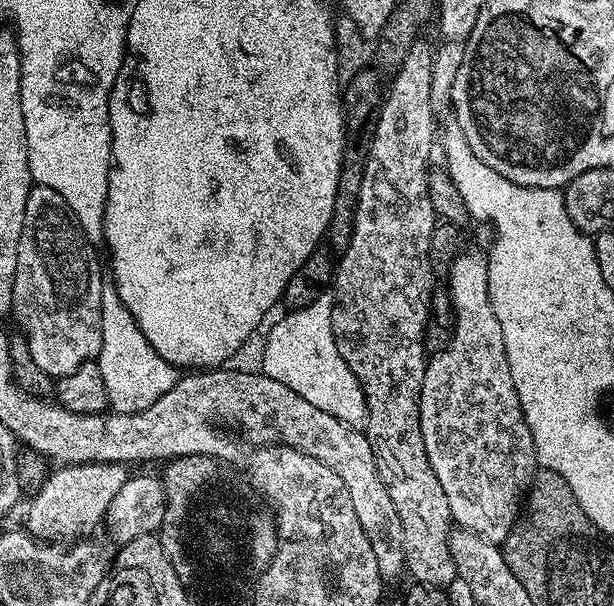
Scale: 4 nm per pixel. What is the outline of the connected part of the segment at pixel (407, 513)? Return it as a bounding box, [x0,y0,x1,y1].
[332,46,458,589]

